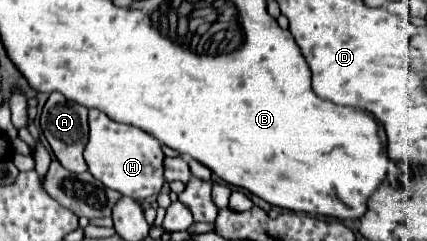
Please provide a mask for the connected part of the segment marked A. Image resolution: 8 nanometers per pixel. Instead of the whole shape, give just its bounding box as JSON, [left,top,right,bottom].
[41,92,89,172]

